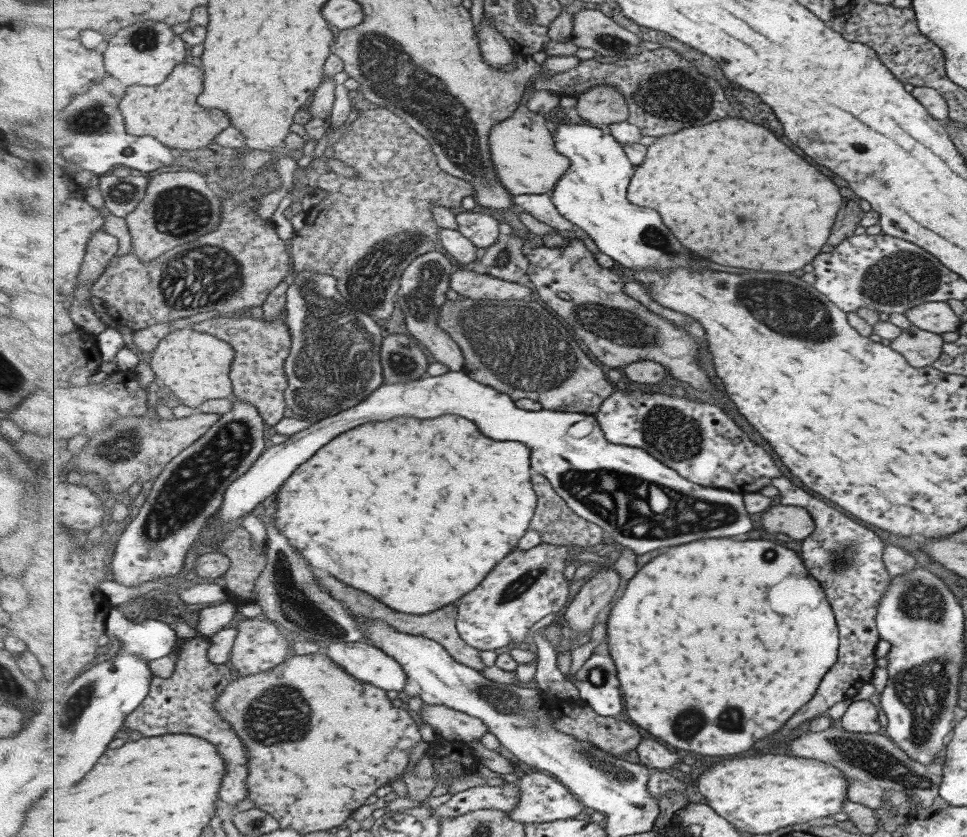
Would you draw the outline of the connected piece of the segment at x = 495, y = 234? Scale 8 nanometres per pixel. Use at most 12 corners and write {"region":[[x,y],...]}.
{"region":[[459,210],[458,229],[479,248],[503,236],[489,214]]}

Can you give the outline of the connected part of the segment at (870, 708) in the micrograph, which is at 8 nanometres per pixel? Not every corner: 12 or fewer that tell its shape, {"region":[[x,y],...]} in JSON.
{"region":[[867,699],[851,701],[843,730],[875,734],[877,710]]}

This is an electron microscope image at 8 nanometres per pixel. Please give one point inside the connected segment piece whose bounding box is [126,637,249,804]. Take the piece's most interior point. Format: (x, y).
(185, 703)

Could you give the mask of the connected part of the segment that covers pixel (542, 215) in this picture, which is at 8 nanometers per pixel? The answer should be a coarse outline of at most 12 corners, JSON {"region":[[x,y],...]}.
{"region":[[522,194],[514,202],[556,231],[574,231],[549,194]]}

